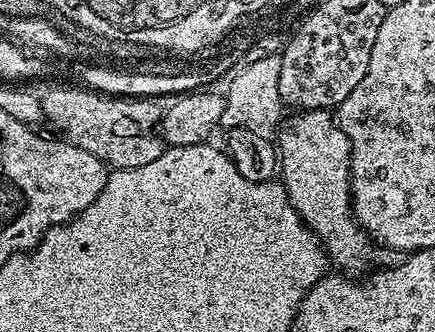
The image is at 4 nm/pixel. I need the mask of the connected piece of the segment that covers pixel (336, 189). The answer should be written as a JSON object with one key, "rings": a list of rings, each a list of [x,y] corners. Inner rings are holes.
{"rings":[[[331,110],[302,111],[295,116],[278,135],[278,175],[288,191],[294,209],[302,221],[324,245],[328,258],[337,268],[352,273],[365,270],[366,253],[370,250],[370,236],[363,231],[352,214],[352,146]]]}

